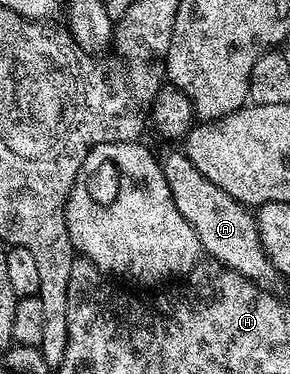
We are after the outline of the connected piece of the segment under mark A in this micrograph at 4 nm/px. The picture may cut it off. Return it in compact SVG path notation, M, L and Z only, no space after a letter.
M187 154L163 156L162 166L164 175L168 178L170 191L174 197L174 203L178 205L178 211L182 217L196 231L200 239L200 246L208 251L213 260L237 271L244 272L249 277L261 277L270 271L268 258L260 247L260 238L256 233L254 215L245 204L239 203L234 197L230 197L225 191L216 187L204 174L188 159Z

